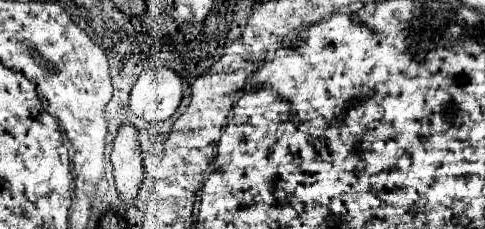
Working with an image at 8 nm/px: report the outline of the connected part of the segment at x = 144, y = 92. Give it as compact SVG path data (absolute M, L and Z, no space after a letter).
M155 68L155 72L145 70L139 76L139 80L135 82L135 86L131 88L129 108L141 120L163 122L163 120L167 120L167 118L171 118L175 114L175 110L179 108L181 96L183 96L183 84L181 84L181 78L175 72L171 72L169 68Z

